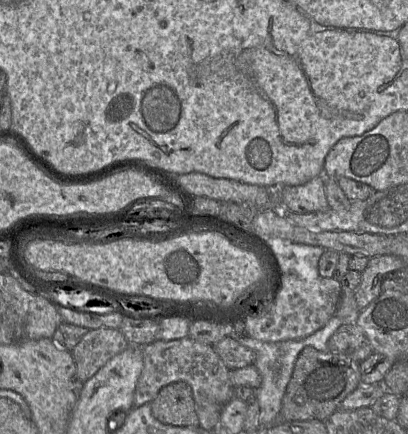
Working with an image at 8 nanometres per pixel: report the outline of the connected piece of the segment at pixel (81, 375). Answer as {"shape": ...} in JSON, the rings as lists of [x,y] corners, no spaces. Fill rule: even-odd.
{"shape":[[[119,329],[89,330],[70,351],[76,366],[77,377],[83,383],[86,382],[128,346],[129,342]]]}

